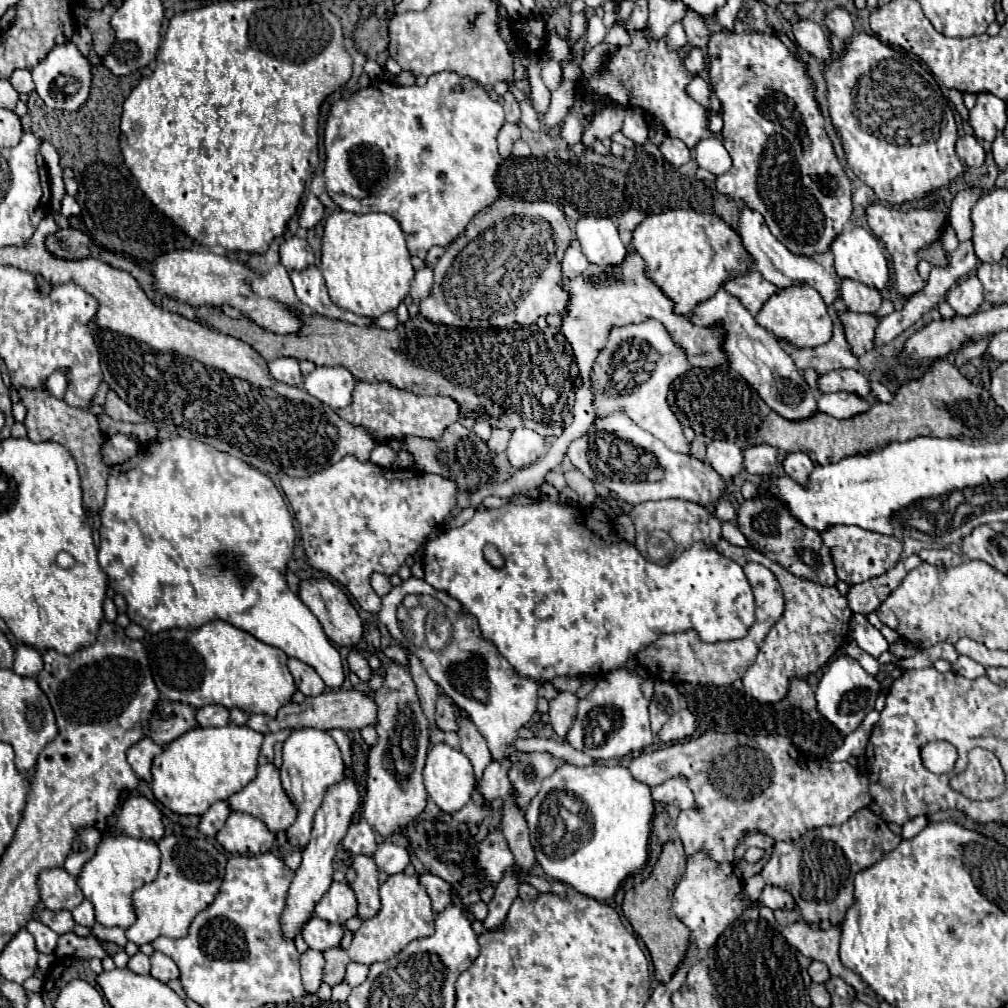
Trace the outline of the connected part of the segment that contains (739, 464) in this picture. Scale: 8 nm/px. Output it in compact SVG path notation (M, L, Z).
M711 441L707 445L707 463L725 479L743 471L743 451L729 441Z

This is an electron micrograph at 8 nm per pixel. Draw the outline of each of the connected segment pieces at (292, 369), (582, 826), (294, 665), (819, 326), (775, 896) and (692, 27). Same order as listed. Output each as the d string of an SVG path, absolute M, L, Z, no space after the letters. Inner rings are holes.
M283 357L283 359L275 359L269 361L269 371L271 375L287 385L297 385L297 377L299 377L299 361L291 359L291 357Z
M563 765L551 777L543 781L541 791L527 807L527 825L531 831L531 845L535 849L537 863L543 867L545 875L599 901L613 897L619 883L627 875L639 871L643 863L647 861L651 817L653 817L651 789L635 781L629 775L627 767L621 767L621 765L615 765L615 767ZM561 805L565 807L567 817L561 815L559 811Z
M287 659L287 665L289 665L289 671L295 679L295 685L297 689L305 695L305 697L315 697L315 695L321 695L325 691L325 683L323 679L315 673L313 667L309 667L307 663L299 661L299 659Z
M807 285L781 289L779 293L771 295L769 301L759 311L759 315L755 317L755 321L759 323L759 327L771 331L779 343L791 343L797 349L803 347L813 349L825 345L831 339L831 331L833 331L833 321L827 311L827 305L823 303L821 295Z
M767 885L759 899L757 899L759 907L769 907L769 909L793 909L793 897L785 891L785 889L779 889L779 887L771 887Z
M687 11L687 15L683 17L683 29L687 33L687 41L691 47L697 47L697 49L705 49L707 47L707 41L709 41L709 31L701 19L701 15L697 15L695 11Z

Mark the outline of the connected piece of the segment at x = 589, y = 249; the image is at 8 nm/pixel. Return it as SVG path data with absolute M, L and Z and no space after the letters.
M581 217L575 233L589 263L611 267L619 267L619 263L623 263L627 249L619 239L615 221L607 217Z

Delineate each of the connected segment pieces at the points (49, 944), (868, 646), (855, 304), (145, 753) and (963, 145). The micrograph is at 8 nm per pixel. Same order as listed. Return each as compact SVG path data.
M31 919L25 929L33 935L39 953L53 953L55 951L55 947L57 947L57 933L53 933L47 925L43 925L37 919Z
M853 615L849 629L851 629L851 637L857 641L857 645L859 645L863 651L867 651L869 655L879 657L883 651L887 651L889 645L887 645L887 641L885 641L885 637L881 635L879 629L875 629L875 627L867 621L865 615Z
M853 279L841 281L841 299L845 307L855 313L875 313L883 301L881 293L875 287L869 287Z
M143 737L141 741L137 741L135 745L129 747L127 751L127 761L129 765L133 767L135 775L145 779L145 781L151 781L151 761L157 753L161 753L163 749L159 745L155 745L151 739Z
M963 135L957 139L957 155L969 167L981 167L985 161L985 151L973 135Z

